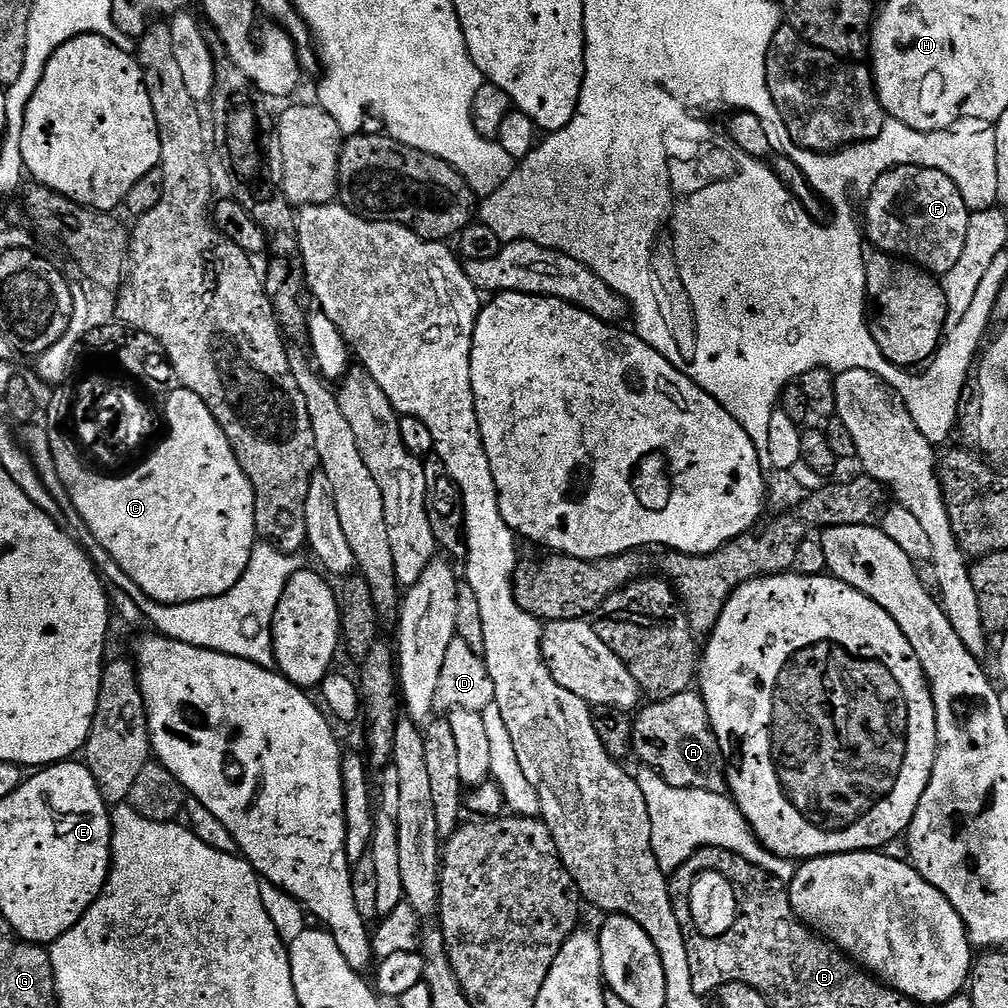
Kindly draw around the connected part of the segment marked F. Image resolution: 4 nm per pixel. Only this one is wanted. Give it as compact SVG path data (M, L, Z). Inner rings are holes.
M904 164L901 168L882 174L882 178L874 182L871 192L867 193L866 200L868 205L862 208L862 224L866 229L867 243L873 249L907 260L937 278L943 278L958 263L958 257L966 247L966 226L970 226L970 210L958 186L954 186L946 174L933 168Z

